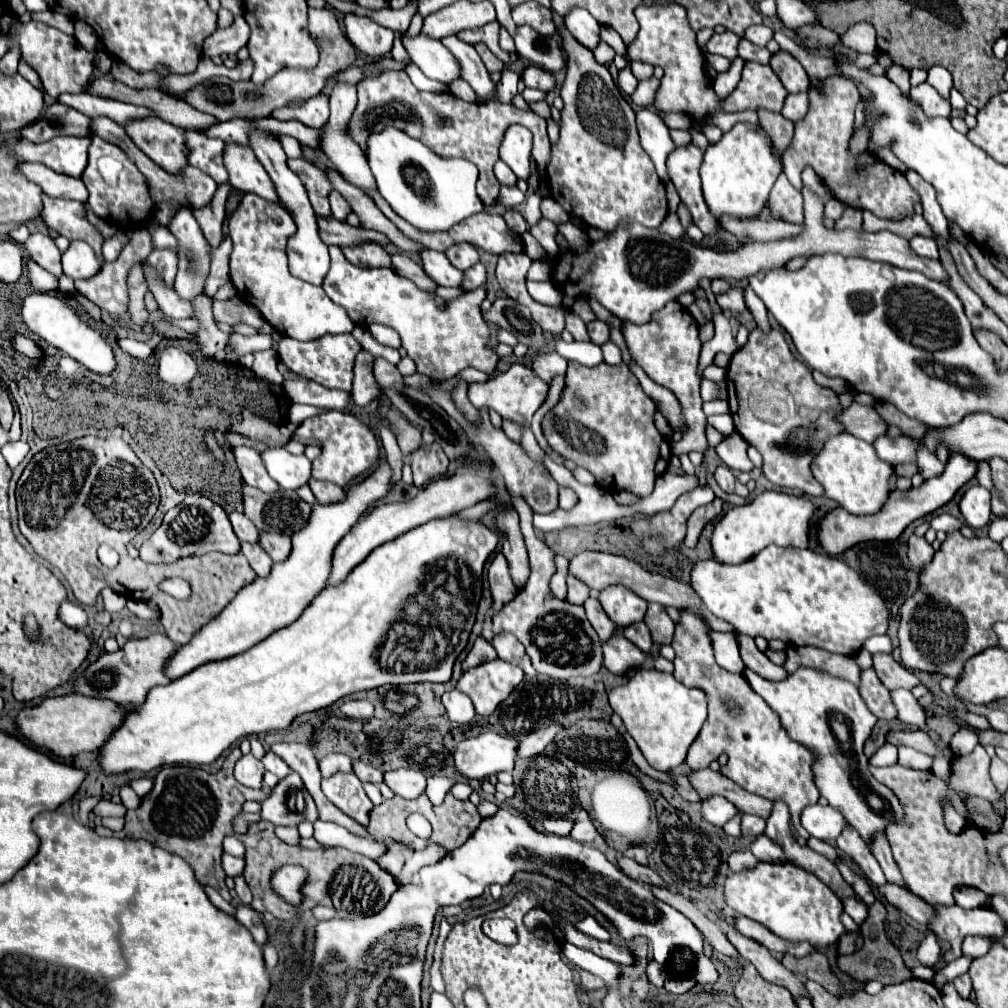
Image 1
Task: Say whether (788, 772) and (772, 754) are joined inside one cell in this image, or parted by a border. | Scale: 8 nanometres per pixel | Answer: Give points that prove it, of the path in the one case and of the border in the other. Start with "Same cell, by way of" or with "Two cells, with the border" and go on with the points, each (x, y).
Same cell, by way of (778, 764)

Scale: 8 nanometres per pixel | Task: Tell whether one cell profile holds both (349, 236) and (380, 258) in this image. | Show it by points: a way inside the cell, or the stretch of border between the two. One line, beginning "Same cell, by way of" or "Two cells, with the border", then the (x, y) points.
Two cells, with the border (342, 248), (357, 247), (361, 244), (366, 243), (381, 245)

